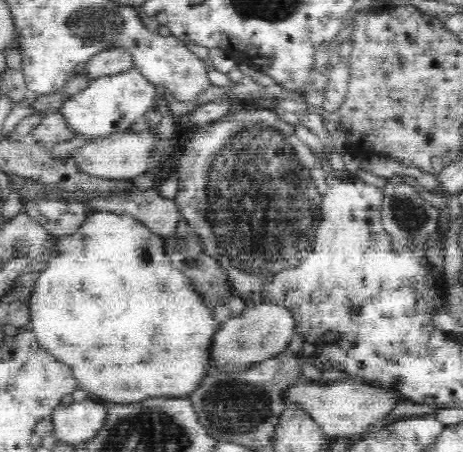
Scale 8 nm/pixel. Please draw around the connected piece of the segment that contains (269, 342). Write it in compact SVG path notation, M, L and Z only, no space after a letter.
M267 301L246 306L242 312L224 321L222 328L218 330L218 336L214 336L212 366L222 369L233 367L242 369L281 356L288 350L288 344L296 333L297 319L286 305Z

